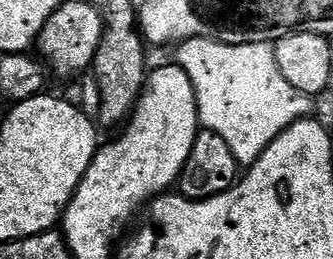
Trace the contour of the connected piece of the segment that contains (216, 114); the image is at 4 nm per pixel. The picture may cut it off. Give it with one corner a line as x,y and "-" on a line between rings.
188,38
176,47
176,65
182,66
191,80
197,93
197,116
204,129
223,136
227,148
235,156
238,167
248,168
255,160
291,124
301,118
310,117
314,113
314,99
308,94
299,92
283,80
283,72
279,72
279,64
275,60
273,46
269,42
255,44
223,44
214,38

